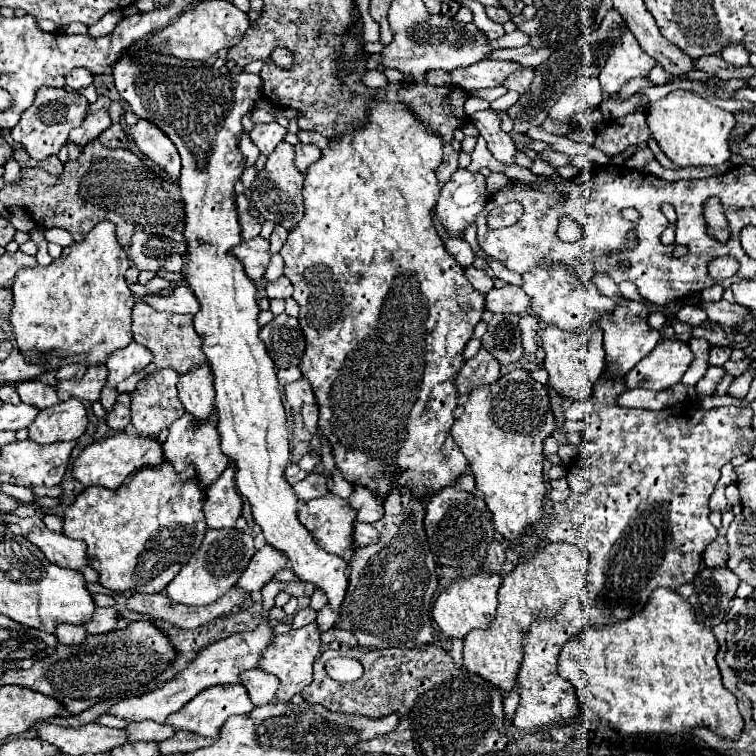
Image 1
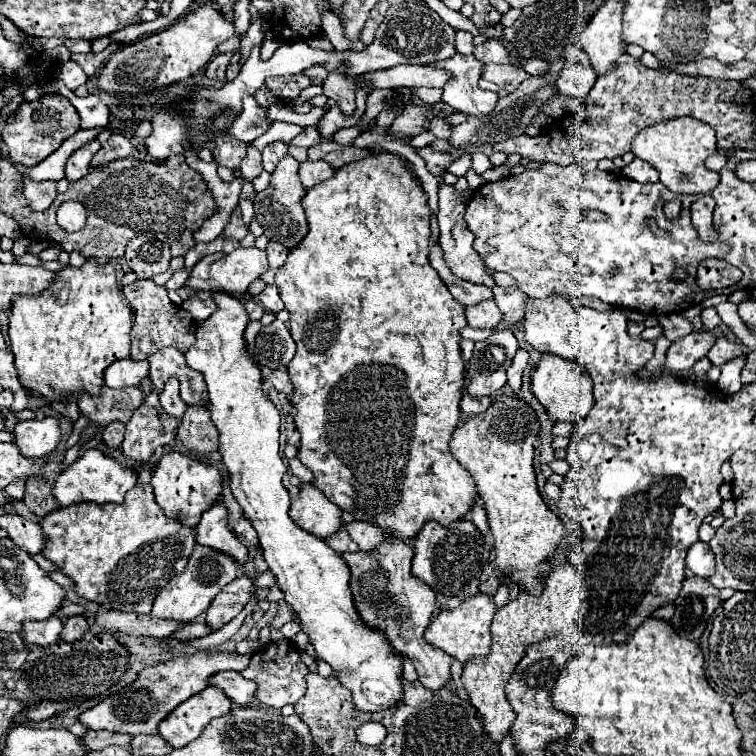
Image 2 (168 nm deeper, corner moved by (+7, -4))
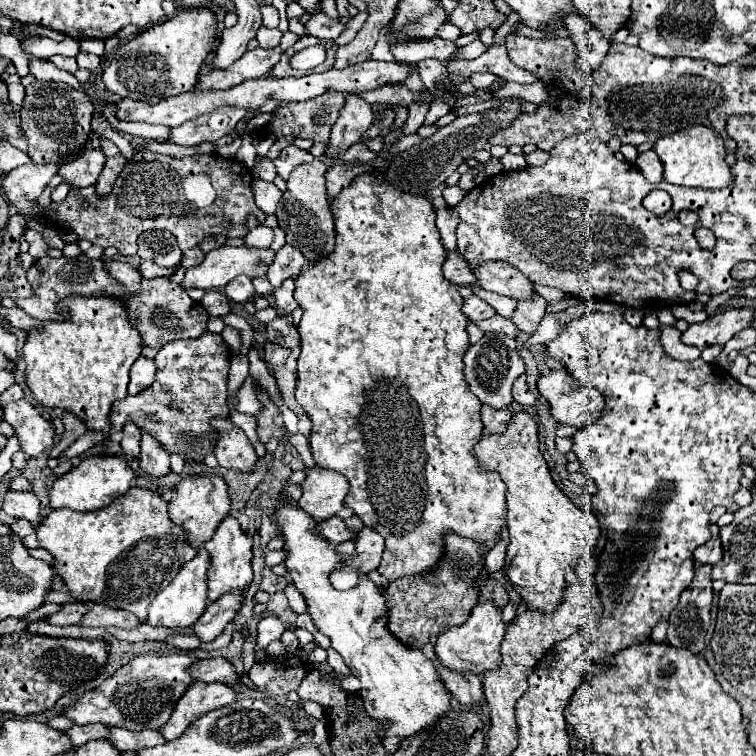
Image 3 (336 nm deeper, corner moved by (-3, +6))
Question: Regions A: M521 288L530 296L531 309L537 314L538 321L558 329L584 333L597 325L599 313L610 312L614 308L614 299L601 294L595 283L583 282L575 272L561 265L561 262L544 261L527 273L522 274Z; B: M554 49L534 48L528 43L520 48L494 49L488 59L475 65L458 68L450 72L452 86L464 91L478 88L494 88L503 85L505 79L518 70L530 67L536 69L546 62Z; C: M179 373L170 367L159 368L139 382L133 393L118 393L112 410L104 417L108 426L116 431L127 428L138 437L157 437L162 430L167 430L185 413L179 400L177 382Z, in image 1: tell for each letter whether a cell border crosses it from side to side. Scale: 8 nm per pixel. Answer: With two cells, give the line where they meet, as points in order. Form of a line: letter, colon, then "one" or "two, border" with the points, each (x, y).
A: one
B: two, border (489, 58), (512, 59), (525, 66)
C: two, border (129, 394), (129, 411), (129, 427)

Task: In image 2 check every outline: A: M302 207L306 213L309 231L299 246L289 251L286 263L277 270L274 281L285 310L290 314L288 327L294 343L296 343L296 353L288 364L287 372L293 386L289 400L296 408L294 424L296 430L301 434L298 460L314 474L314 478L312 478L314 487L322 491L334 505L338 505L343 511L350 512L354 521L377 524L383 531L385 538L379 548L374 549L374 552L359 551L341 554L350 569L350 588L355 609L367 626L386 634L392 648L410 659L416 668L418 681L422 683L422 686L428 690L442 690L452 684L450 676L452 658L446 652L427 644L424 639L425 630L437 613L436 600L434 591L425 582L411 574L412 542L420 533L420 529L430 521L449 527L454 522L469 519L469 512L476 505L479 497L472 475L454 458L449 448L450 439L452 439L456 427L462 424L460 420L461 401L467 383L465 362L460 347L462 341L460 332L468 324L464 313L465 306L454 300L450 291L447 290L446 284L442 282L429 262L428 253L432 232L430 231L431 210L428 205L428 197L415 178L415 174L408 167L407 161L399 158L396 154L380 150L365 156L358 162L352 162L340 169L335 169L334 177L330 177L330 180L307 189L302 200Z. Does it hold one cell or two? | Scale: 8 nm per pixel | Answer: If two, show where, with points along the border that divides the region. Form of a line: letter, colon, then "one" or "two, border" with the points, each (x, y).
A: two, border (385, 537), (388, 535), (397, 536), (411, 544)

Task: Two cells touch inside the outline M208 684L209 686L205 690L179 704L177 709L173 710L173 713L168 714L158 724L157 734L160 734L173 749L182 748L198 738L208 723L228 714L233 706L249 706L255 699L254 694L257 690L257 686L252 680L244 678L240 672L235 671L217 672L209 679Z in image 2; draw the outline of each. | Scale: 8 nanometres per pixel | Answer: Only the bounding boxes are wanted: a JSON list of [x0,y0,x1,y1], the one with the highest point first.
[[208,671,257,706],[158,686,234,749]]

